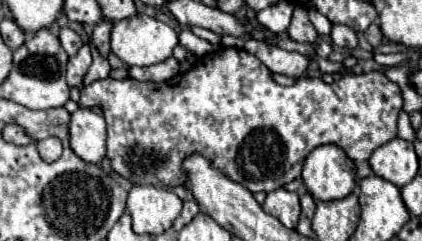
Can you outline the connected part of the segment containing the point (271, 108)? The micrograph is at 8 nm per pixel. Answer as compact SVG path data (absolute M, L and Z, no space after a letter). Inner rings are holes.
M220 47L218 51L214 53L208 53L204 57L200 57L196 61L196 65L192 67L192 71L186 71L186 73L180 73L176 77L172 77L170 81L166 83L142 83L142 81L136 81L136 79L100 79L100 81L94 81L92 85L84 87L82 89L82 95L80 95L80 101L78 101L80 107L86 107L86 109L92 109L92 107L100 107L102 109L102 115L106 119L106 125L108 125L108 153L106 157L110 159L112 163L112 169L124 177L126 181L130 183L152 183L152 185L158 185L158 187L176 187L176 185L184 185L184 175L180 175L180 155L184 155L184 151L200 151L202 155L208 155L208 159L212 159L212 163L216 163L216 167L220 167L226 175L232 175L232 179L236 179L236 183L240 183L242 187L248 187L248 191L256 193L256 191L274 191L278 187L282 187L282 177L292 171L292 173L300 173L302 169L302 163L306 159L306 155L316 149L318 145L326 145L326 143L334 143L338 147L342 147L346 151L346 155L352 159L352 161L362 161L362 159L370 159L372 151L384 143L388 143L390 139L396 137L396 121L398 121L398 113L402 109L402 91L396 83L392 83L382 71L372 71L372 73L362 73L362 75L342 75L338 81L334 83L324 83L320 77L300 77L294 85L288 85L288 87L282 87L278 85L272 77L270 77L270 71L260 63L258 57L246 53L244 49L234 49L234 47Z

